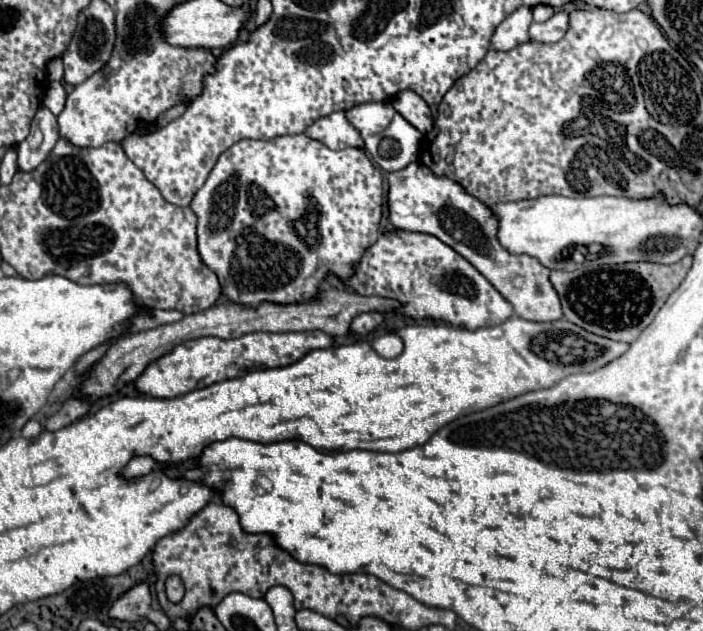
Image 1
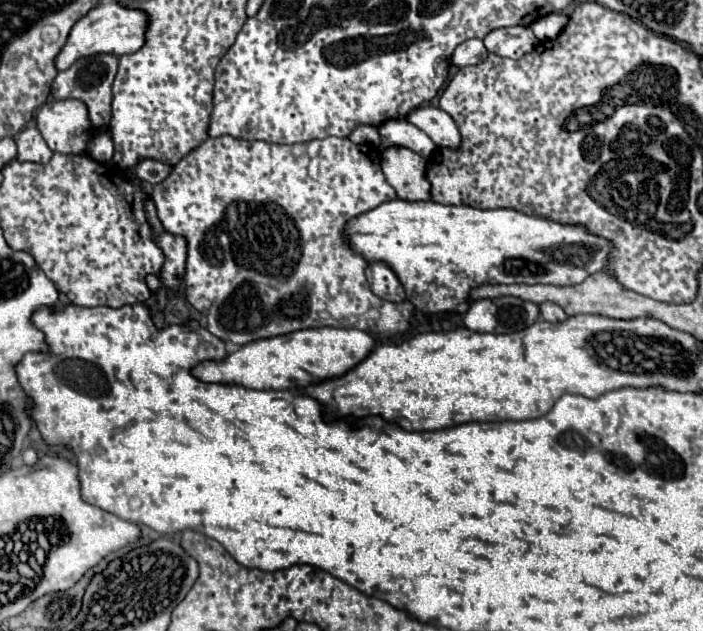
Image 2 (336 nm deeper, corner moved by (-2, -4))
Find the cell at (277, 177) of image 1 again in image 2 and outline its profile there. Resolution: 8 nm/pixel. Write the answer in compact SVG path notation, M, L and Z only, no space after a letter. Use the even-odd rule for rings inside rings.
M218 137L218 139L206 139L198 149L190 151L186 157L182 157L172 173L158 185L152 187L150 199L156 205L158 219L164 227L166 233L180 235L186 239L188 245L188 259L186 259L186 297L190 305L204 313L208 319L208 331L216 335L222 341L232 341L236 345L246 345L254 339L264 339L264 337L274 337L274 335L284 335L292 333L298 329L308 329L308 327L354 327L362 331L372 331L384 337L394 337L398 333L404 333L410 325L414 305L410 301L402 301L400 305L384 301L376 297L370 291L370 285L366 281L364 269L368 261L352 251L348 235L346 235L346 223L366 211L376 209L378 205L386 201L396 199L396 191L390 187L386 181L382 167L380 167L380 151L372 145L352 145L348 139L340 137L326 137L326 139L314 139L308 143L296 143L296 145L276 145L276 143L266 143L266 141L244 141L244 139L234 139L234 137Z

